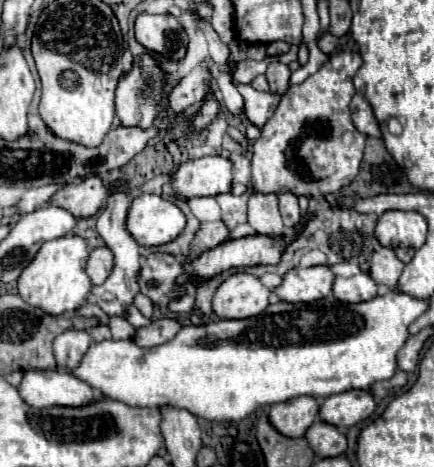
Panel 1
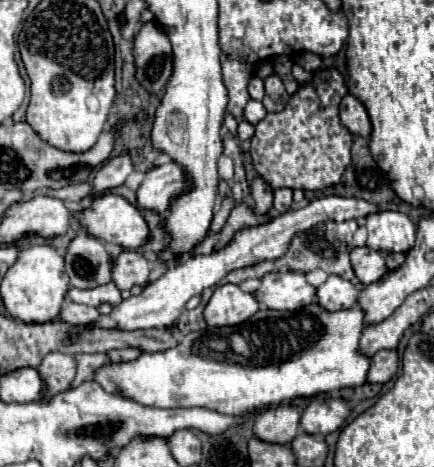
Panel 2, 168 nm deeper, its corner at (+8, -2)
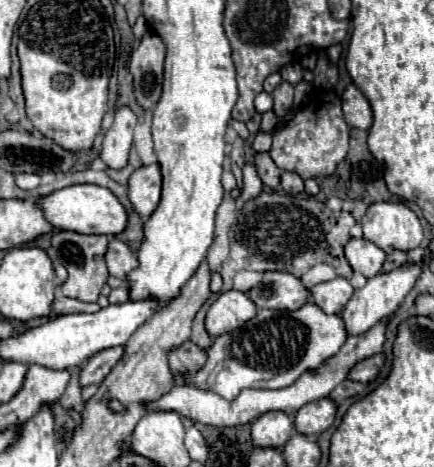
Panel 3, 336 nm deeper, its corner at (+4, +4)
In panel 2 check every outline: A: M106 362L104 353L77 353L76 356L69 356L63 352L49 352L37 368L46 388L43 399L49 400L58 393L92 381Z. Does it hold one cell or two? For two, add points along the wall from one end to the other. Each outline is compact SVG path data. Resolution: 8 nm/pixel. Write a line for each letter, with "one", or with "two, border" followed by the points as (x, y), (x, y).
A: two, border (73, 356), (75, 360), (75, 373), (70, 383), (71, 387)

